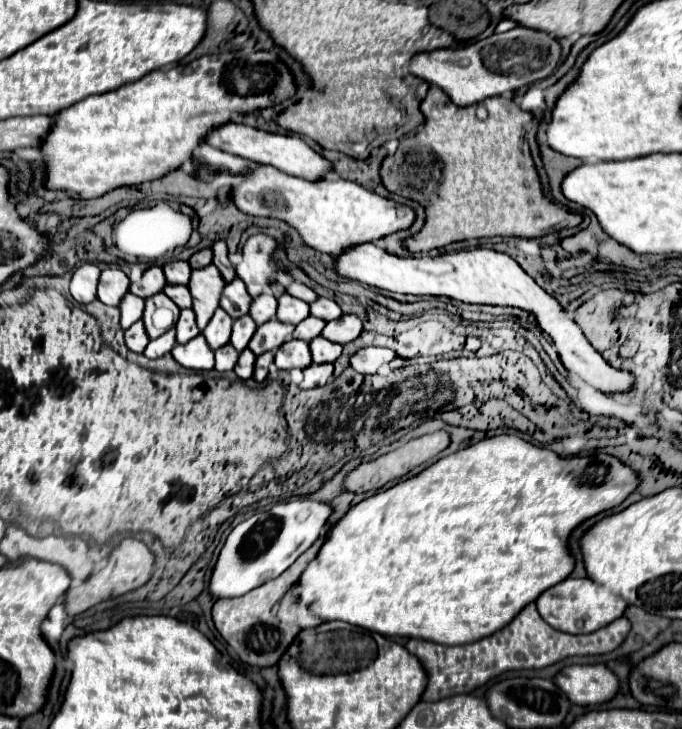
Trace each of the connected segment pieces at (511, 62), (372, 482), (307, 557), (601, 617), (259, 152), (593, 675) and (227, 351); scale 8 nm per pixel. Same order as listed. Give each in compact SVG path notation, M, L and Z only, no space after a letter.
M516 27L506 33L494 33L488 39L476 41L464 49L438 49L430 53L420 53L408 63L408 71L422 77L430 85L438 85L456 101L456 105L474 105L488 97L502 95L504 91L520 89L522 85L546 79L552 75L560 61L562 47L556 37L528 29Z
M436 431L432 435L424 435L420 439L412 439L406 445L402 445L398 451L386 453L382 457L378 457L376 461L370 463L362 463L358 469L354 469L348 479L346 479L346 489L352 493L366 493L366 491L378 491L382 489L386 483L390 481L400 481L404 475L408 475L412 469L416 469L418 465L430 461L432 457L436 457L440 451L444 451L450 445L450 433L448 431Z
M316 541L312 549L308 549L294 565L290 565L280 577L266 581L264 585L252 589L250 593L242 597L230 597L230 599L218 599L212 609L212 619L220 635L226 639L226 643L238 653L238 657L248 665L258 667L272 667L280 661L280 657L286 653L286 649L292 645L294 637L302 629L318 627L324 623L316 613L302 611L300 609L300 575L306 569L306 565L318 555L322 547L322 541Z
M566 579L560 585L544 591L544 595L540 595L536 601L536 607L540 609L544 621L548 621L548 625L554 629L564 633L594 633L610 625L614 619L620 619L628 607L628 601L592 579Z
M232 123L232 125L224 125L224 129L216 129L216 133L208 137L208 145L218 147L226 153L244 157L244 159L252 159L260 165L272 165L280 169L282 173L288 173L292 177L300 177L306 181L320 181L334 171L334 165L328 159L324 159L320 153L316 153L298 135L276 135L276 133L266 133L266 131L248 127L248 125Z
M572 665L554 681L576 705L602 705L620 691L620 679L606 665Z
M224 345L216 351L216 371L232 371L234 365L238 363L240 353L232 345Z

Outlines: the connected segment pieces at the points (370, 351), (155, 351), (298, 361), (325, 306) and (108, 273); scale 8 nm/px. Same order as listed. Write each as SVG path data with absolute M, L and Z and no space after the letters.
M364 347L360 349L352 359L350 365L358 373L376 373L382 363L388 363L396 357L392 349L382 349L382 347Z
M172 327L172 329L170 329L168 333L164 333L162 337L152 339L152 341L148 343L148 349L144 351L144 355L150 357L150 359L158 359L158 357L170 353L170 351L174 349L174 345L176 345L176 329Z
M286 341L278 351L276 351L276 367L278 369L306 369L312 365L312 353L310 345L306 341Z
M320 297L318 301L314 301L310 305L310 309L312 309L314 317L320 317L324 321L334 321L334 319L338 319L342 315L342 309L336 305L336 301L324 299L324 297Z
M108 267L102 271L100 275L100 283L98 283L98 299L104 305L112 305L118 307L122 297L128 293L130 287L130 279L128 275L118 269L118 267Z

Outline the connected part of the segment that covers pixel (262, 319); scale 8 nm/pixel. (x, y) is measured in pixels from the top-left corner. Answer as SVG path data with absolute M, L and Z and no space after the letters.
M260 295L254 299L252 309L250 309L250 317L258 323L264 325L266 321L276 317L276 309L278 309L278 301L274 295Z

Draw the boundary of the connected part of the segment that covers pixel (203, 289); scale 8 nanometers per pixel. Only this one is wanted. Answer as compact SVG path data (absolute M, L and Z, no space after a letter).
M214 265L192 271L192 279L190 279L188 287L190 287L190 293L194 297L192 309L196 313L196 321L198 321L200 331L204 331L204 327L212 319L214 311L218 309L224 285L226 283Z

